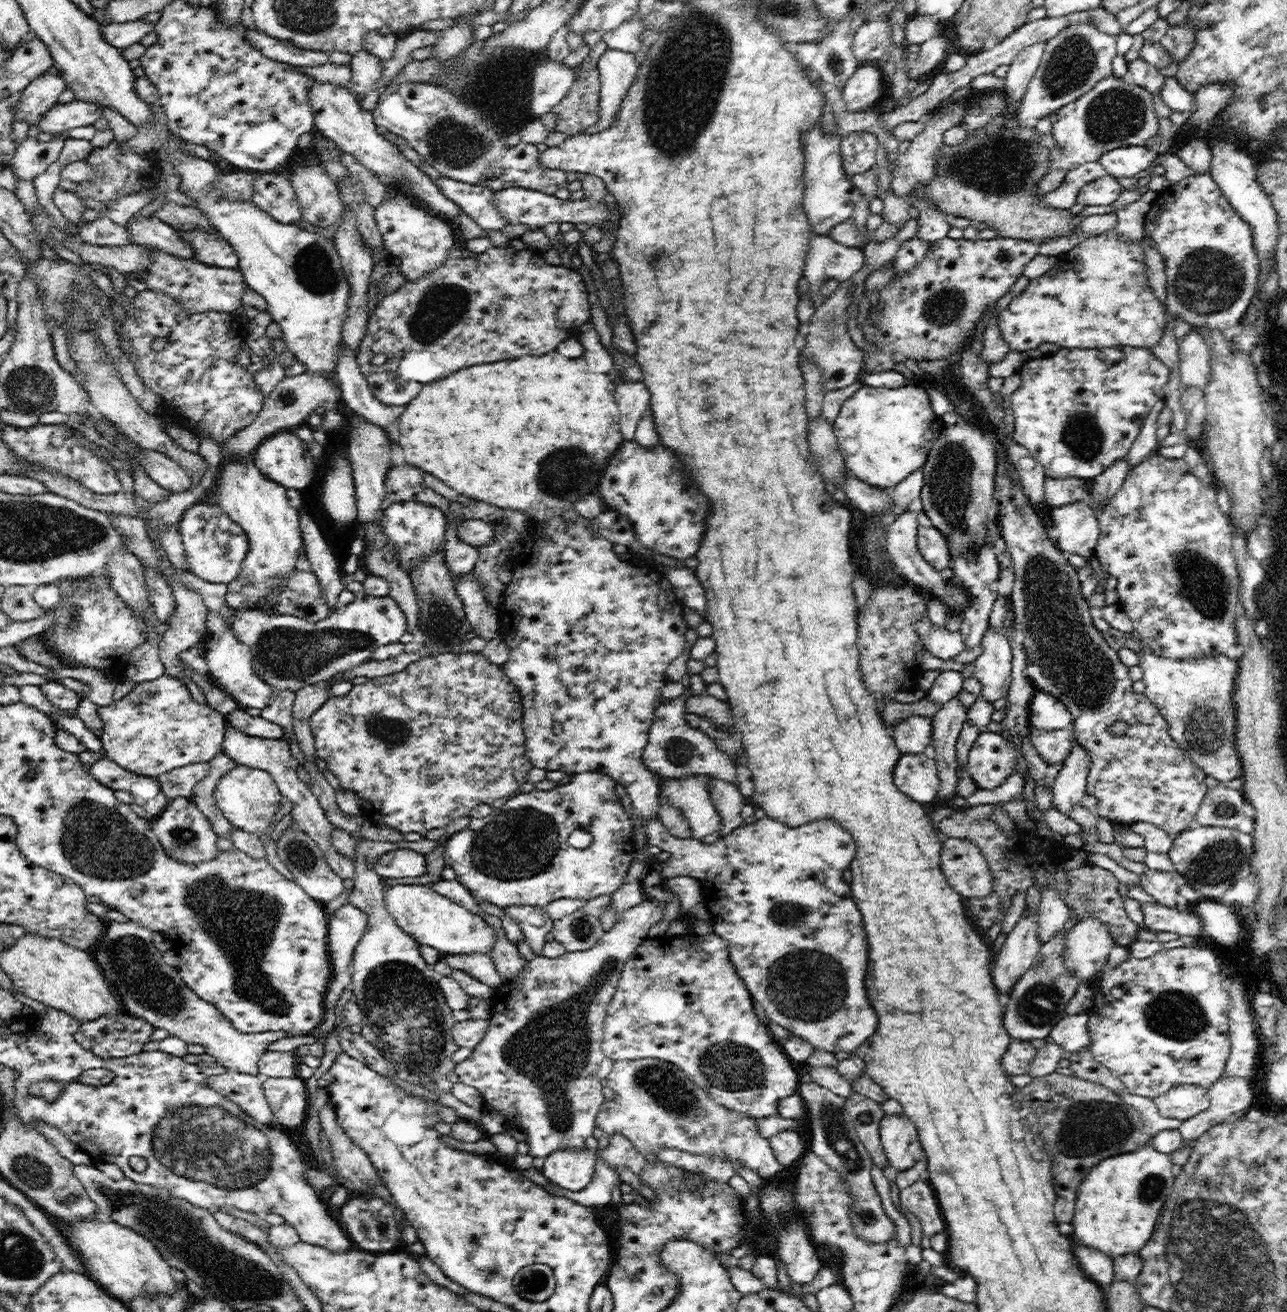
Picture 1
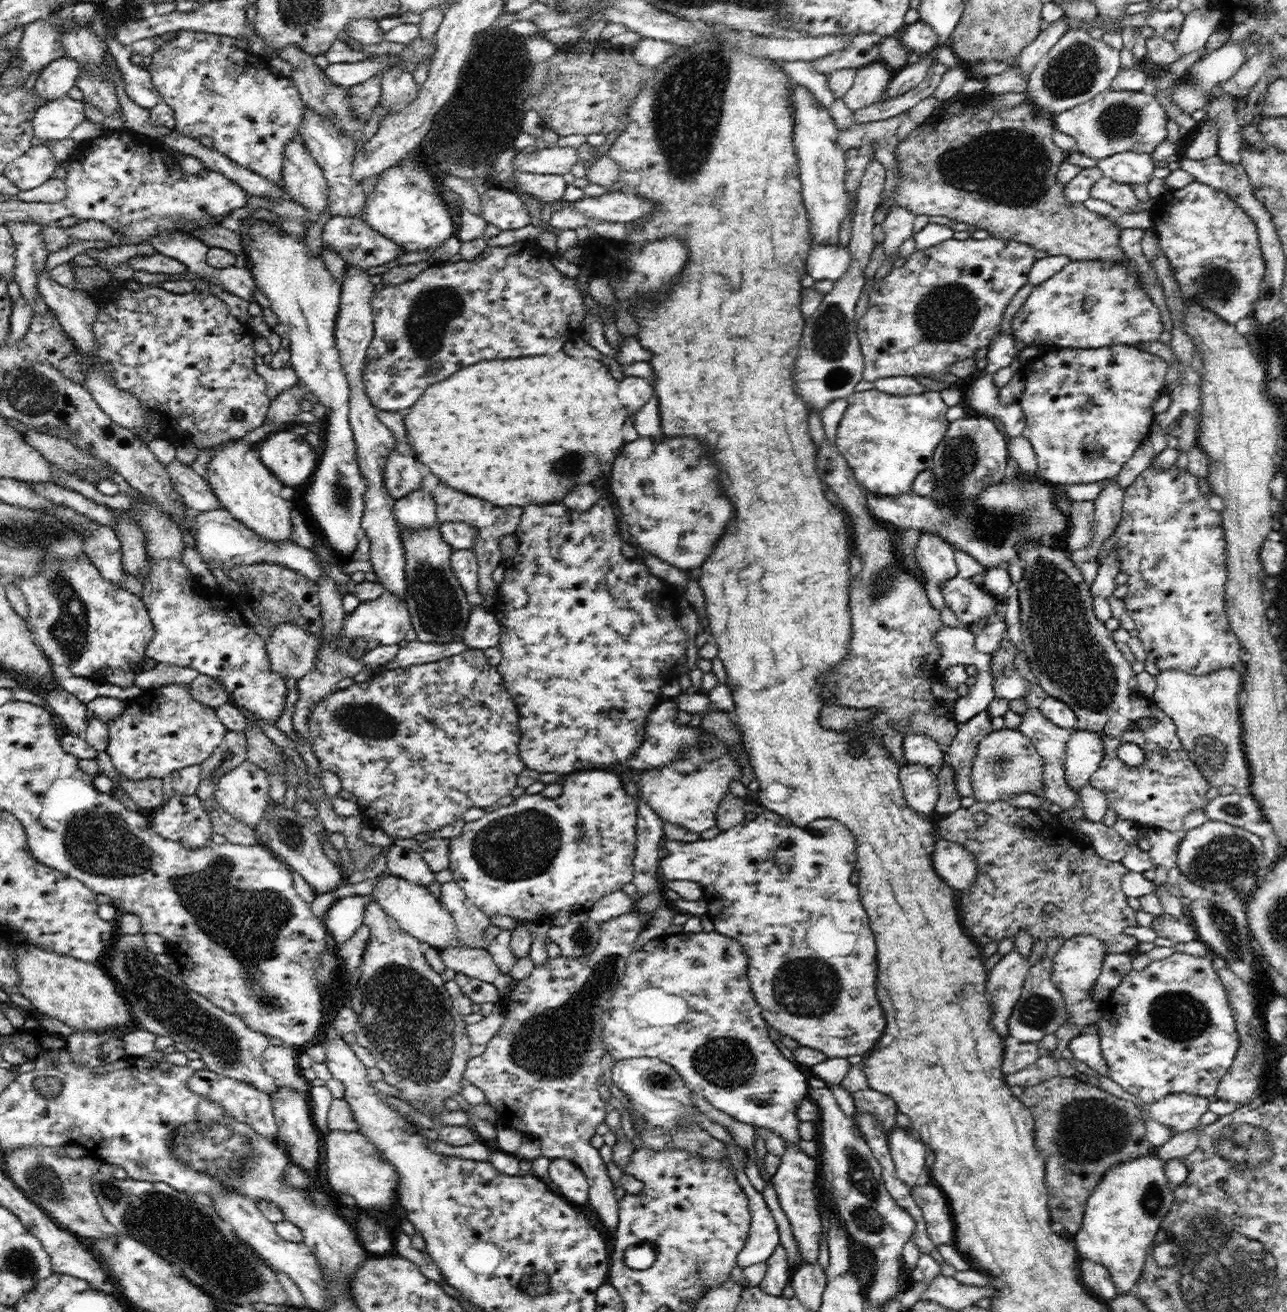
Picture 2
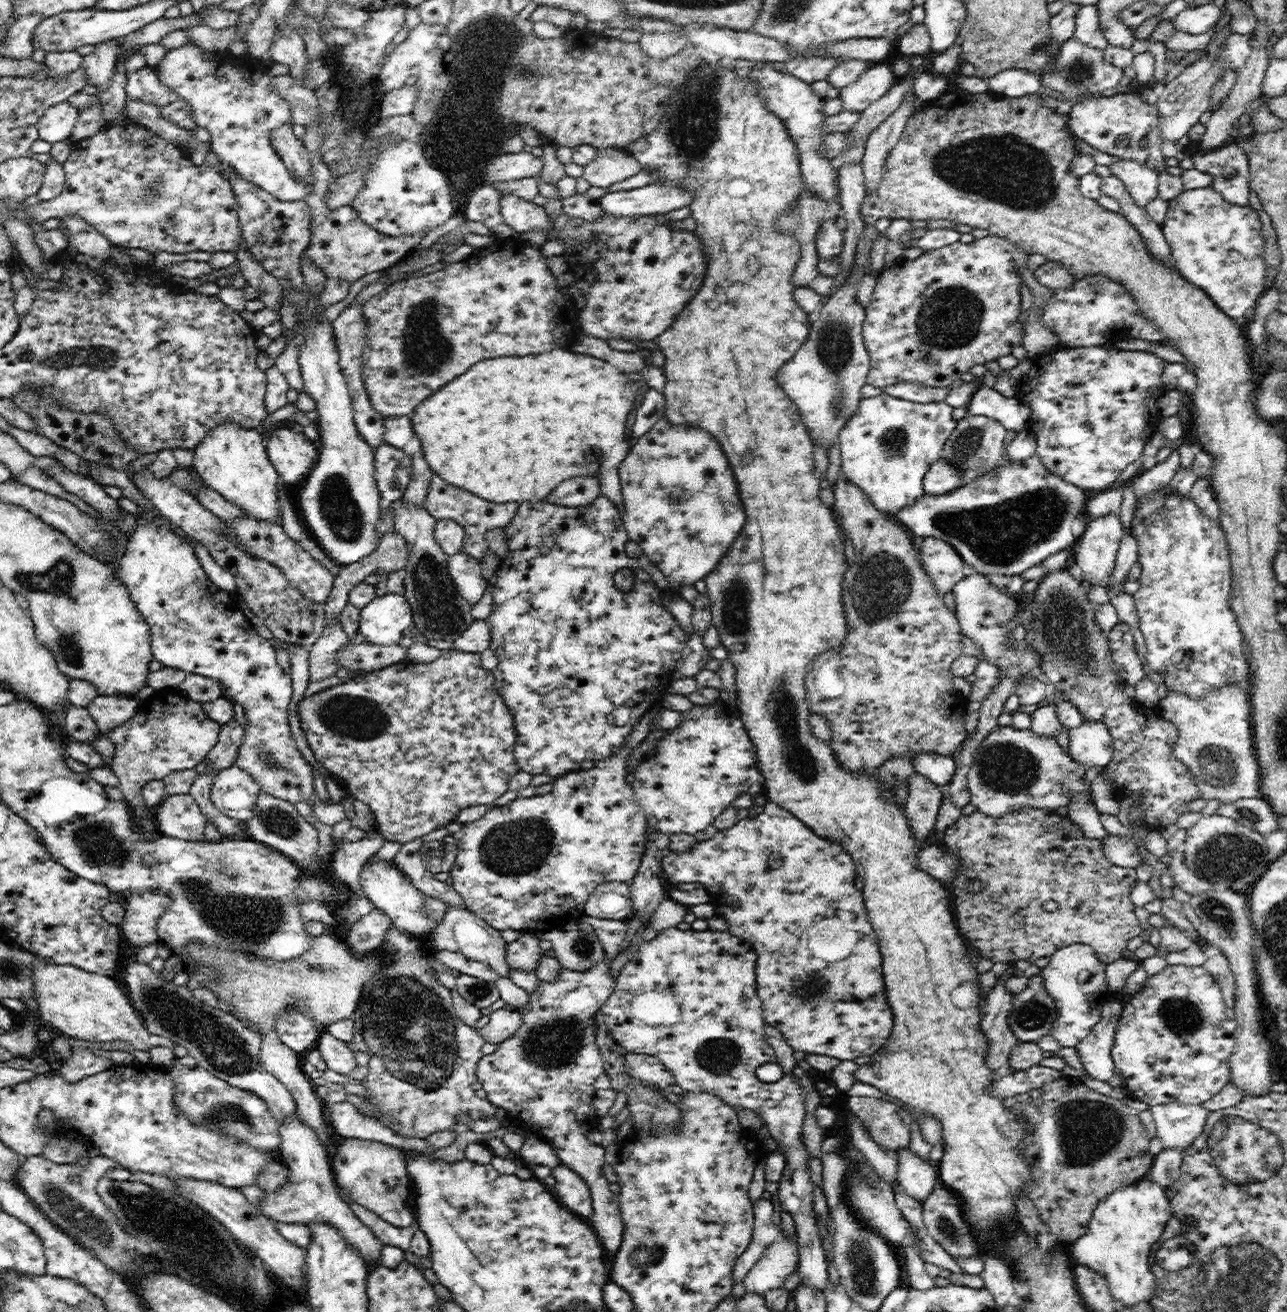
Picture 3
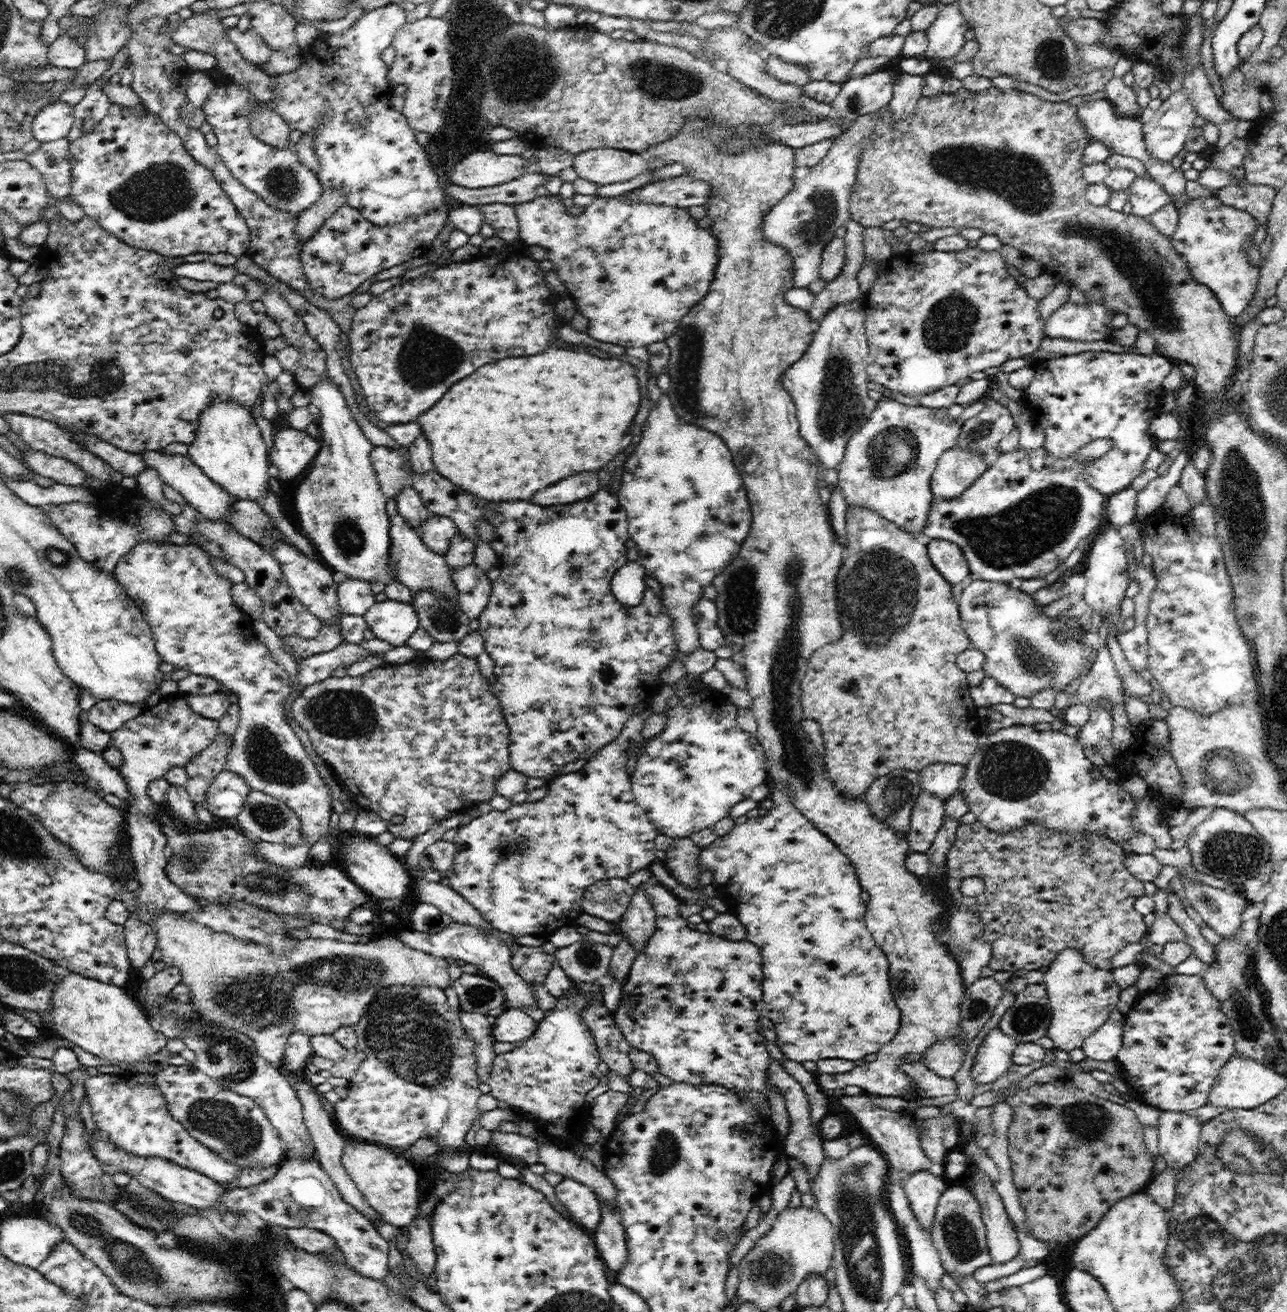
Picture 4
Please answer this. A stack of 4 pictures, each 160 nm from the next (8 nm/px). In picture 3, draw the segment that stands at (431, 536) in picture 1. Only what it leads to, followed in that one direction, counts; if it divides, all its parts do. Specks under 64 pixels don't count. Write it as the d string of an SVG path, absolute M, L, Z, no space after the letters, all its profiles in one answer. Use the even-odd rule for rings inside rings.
M412 438L407 446L404 446L404 452L410 457L412 465L412 474L405 490L404 496L412 504L422 504L426 498L428 485L432 476L432 468L424 460L424 450L418 438Z

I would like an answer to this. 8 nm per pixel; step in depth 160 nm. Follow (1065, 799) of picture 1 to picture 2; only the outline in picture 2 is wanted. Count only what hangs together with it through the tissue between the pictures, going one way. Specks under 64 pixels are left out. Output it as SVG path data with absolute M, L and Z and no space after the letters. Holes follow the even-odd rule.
M1074 728L1069 730L1069 737L1065 746L1064 769L1070 785L1083 786L1093 772L1099 769L1100 763L1106 756L1106 747L1099 732Z

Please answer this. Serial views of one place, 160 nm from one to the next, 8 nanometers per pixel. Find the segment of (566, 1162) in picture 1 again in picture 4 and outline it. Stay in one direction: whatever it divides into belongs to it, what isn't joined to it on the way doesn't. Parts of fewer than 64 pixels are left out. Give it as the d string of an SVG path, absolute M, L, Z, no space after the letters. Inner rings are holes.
M563 1179L555 1186L557 1200L566 1207L574 1223L584 1231L594 1234L601 1221L602 1203L596 1195L582 1183Z

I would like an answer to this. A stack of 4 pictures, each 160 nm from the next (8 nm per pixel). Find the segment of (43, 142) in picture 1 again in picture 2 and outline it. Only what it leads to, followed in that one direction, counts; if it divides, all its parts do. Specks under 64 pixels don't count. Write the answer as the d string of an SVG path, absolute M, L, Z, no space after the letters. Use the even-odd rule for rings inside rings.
M42 144L33 146L26 154L6 165L2 175L18 188L20 194L27 193L54 174L56 163L48 147Z

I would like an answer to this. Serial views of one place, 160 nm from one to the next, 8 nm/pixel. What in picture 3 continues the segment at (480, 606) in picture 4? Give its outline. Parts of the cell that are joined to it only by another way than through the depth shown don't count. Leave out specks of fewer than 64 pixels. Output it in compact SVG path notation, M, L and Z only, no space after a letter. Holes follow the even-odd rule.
M464 552L456 553L449 556L448 570L469 608L476 606L489 586L488 578L481 573L479 559Z

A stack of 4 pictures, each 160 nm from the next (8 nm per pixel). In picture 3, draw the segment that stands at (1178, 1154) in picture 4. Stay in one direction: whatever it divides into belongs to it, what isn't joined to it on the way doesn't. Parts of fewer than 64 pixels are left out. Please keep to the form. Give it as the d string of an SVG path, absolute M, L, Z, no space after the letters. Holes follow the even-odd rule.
M1173 1102L1149 1108L1162 1150L1183 1153L1204 1130L1207 1114L1202 1105Z

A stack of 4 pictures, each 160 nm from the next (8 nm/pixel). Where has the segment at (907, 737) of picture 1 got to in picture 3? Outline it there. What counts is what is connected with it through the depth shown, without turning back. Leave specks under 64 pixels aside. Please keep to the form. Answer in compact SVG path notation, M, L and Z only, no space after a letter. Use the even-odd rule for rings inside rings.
M923 754L913 761L915 772L930 780L937 788L946 789L952 784L957 761L955 757L939 754Z

